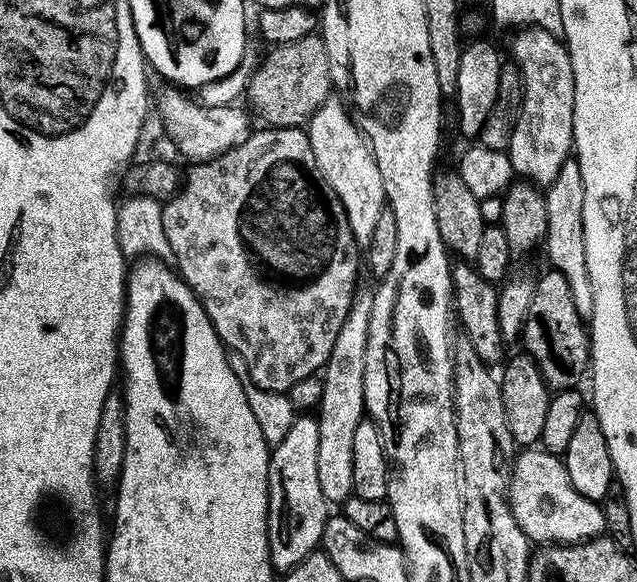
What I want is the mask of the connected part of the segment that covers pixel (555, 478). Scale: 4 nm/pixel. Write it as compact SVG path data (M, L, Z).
M530 446L515 455L508 499L510 512L520 530L539 545L583 544L585 540L599 539L606 532L601 503L584 498L584 494L572 486L565 463L541 447Z

